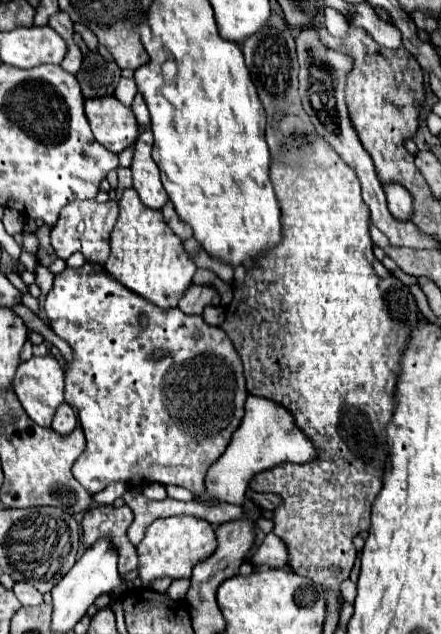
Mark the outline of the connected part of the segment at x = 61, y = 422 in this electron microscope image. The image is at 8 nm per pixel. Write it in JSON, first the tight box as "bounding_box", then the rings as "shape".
{"bounding_box":[51,403,77,435],"shape":[[[63,403],[63,405],[57,409],[55,417],[53,417],[51,429],[57,431],[59,435],[69,435],[75,427],[77,427],[77,415],[75,415],[75,411],[73,411],[71,405]]]}

